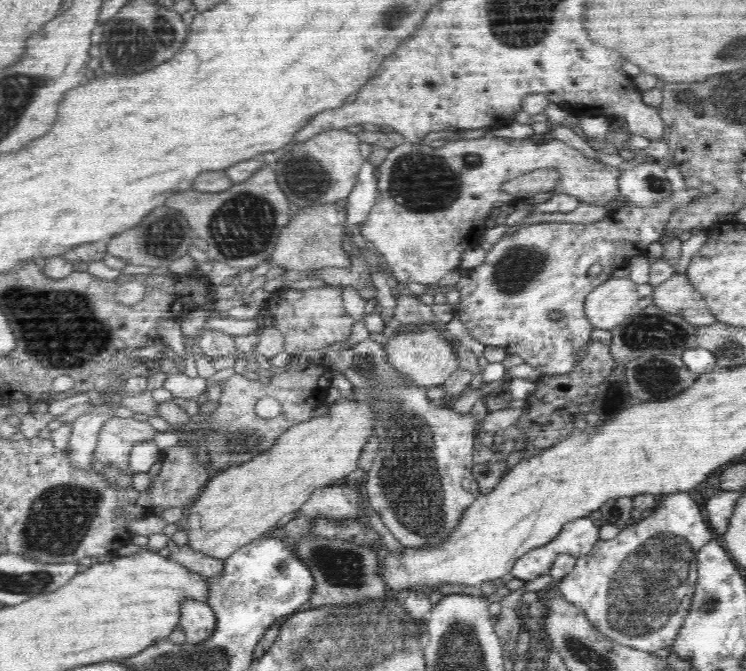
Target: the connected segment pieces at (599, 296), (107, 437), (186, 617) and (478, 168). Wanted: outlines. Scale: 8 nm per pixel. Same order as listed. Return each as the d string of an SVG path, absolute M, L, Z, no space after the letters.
M609 278L585 299L584 312L594 328L611 330L636 309L641 296L630 278Z
M112 416L99 430L94 455L106 470L118 470L122 478L134 478L135 472L130 469L132 447L140 442L153 441L157 434L148 421Z
M188 600L181 605L179 626L188 643L201 645L209 641L217 631L217 618L209 604Z
M488 135L488 138L480 138L480 140L456 139L445 143L444 146L440 146L440 148L432 148L428 143L407 142L406 145L390 149L386 156L386 160L384 160L384 162L380 164L380 167L378 167L380 176L378 176L377 179L377 196L375 204L372 207L372 210L370 210L368 220L363 223L361 233L362 237L364 237L366 242L368 242L368 245L372 247L376 253L384 257L384 262L390 265L391 274L393 274L394 278L397 278L399 282L405 283L406 285L409 282L416 282L427 286L438 285L438 282L451 270L455 270L455 272L460 276L468 270L459 265L460 260L462 260L462 254L464 254L468 248L474 248L474 246L478 245L479 240L487 230L486 221L490 217L493 208L515 202L514 196L502 191L502 183L509 182L510 180L527 174L528 172L544 168L558 169L558 171L562 173L560 174L560 177L562 178L558 180L558 184L556 184L556 188L553 190L554 193L568 194L569 196L578 198L581 203L590 203L604 207L609 205L610 202L616 201L616 199L622 195L618 189L618 178L622 172L621 169L614 168L609 165L604 166L602 163L599 163L592 158L586 158L580 150L571 148L570 146L567 146L566 143L558 139L551 139L544 141L543 143L534 143L530 138L504 141L498 140L497 137L496 139L490 139L490 136Z

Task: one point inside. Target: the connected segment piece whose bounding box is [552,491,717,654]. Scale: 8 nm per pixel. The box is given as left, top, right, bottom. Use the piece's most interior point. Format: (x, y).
(635, 589)

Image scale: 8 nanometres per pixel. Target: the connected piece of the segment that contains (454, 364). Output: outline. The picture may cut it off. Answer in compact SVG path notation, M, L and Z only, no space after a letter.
M418 325L416 331L396 332L385 345L385 353L401 372L404 372L414 383L421 384L428 390L431 386L442 385L458 369L458 357L445 334L435 326Z

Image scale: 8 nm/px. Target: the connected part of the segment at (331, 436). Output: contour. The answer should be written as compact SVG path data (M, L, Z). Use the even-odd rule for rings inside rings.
M354 387L352 393L352 399L341 396L336 403L329 406L324 416L310 418L309 421L291 426L268 454L262 454L262 458L258 456L244 465L234 466L230 470L222 471L222 474L212 476L205 484L206 488L197 496L196 504L188 508L188 546L208 556L226 560L238 547L268 532L284 514L304 508L305 502L321 486L332 485L354 472L358 468L362 448L375 432L371 410L363 401L362 393Z

